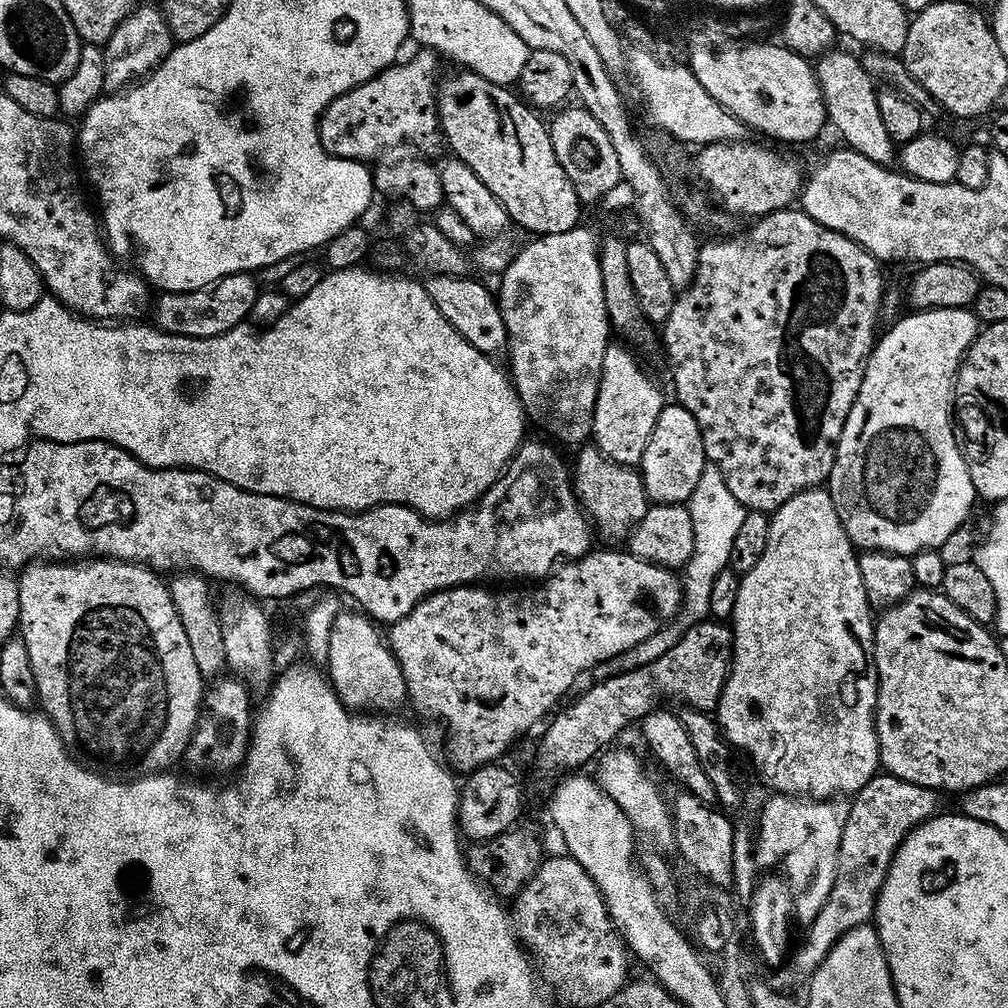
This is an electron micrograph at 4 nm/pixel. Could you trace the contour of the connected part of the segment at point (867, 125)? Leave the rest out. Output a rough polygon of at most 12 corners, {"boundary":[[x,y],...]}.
{"boundary":[[859,59],[815,65],[831,127],[851,151],[891,165],[898,148]]}

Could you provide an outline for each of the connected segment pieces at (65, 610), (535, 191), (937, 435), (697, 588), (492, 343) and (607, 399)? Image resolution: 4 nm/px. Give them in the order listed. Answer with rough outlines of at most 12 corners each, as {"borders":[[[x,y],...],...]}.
{"borders":[[[37,562],[43,715],[117,782],[183,761],[206,681],[171,587]],[[467,70],[438,89],[451,155],[533,237],[581,227],[547,123]],[[982,325],[872,349],[830,491],[857,549],[950,543],[978,493],[952,400]],[[705,468],[686,507],[694,554],[682,616],[711,617],[714,582],[729,571],[749,511],[724,475]],[[454,276],[429,279],[442,318],[484,356],[508,347],[497,297]],[[609,346],[594,444],[639,466],[665,407],[647,370]]]}

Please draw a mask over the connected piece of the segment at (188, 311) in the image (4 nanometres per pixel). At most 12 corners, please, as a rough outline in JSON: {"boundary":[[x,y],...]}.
{"boundary":[[231,276],[211,290],[164,294],[155,327],[209,340],[251,317],[261,285]]}

